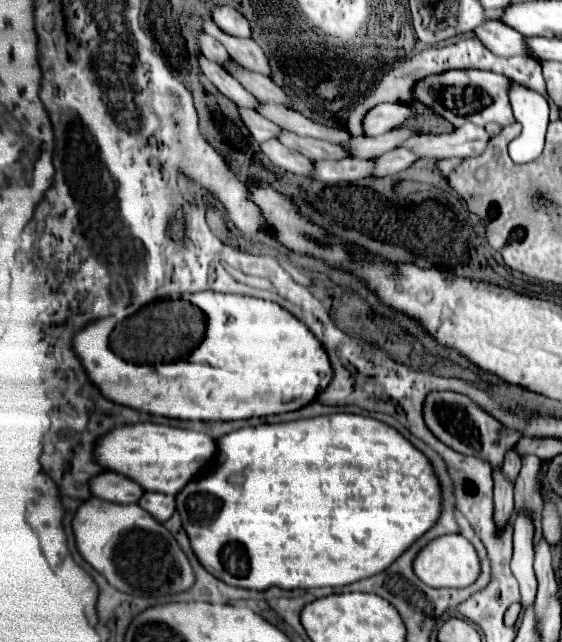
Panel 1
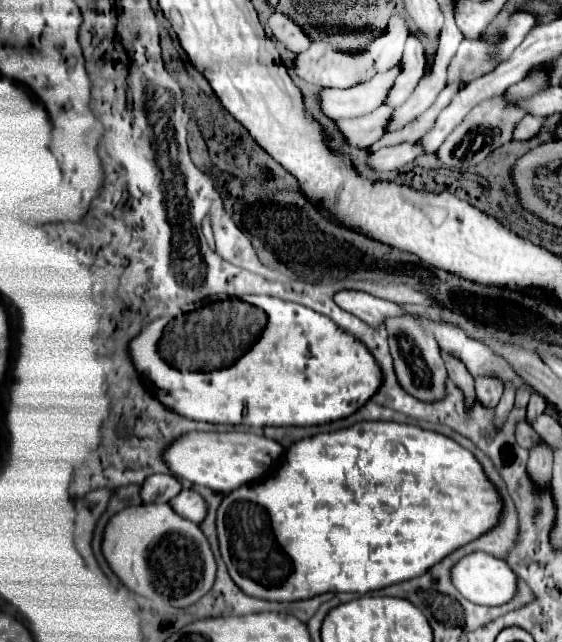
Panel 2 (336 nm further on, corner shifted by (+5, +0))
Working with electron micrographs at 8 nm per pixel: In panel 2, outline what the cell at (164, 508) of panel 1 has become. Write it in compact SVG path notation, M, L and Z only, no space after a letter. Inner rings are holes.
M186 488L172 500L172 508L178 514L186 516L188 520L194 520L196 524L200 524L206 518L206 512L208 512L206 500L198 492L186 490Z

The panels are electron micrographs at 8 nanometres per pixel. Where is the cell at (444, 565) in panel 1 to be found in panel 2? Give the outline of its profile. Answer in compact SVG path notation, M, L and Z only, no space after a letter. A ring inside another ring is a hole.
M474 552L462 558L454 566L454 586L462 596L466 596L470 602L480 606L502 606L510 602L518 592L518 576L516 572L500 558L494 558L484 552Z

